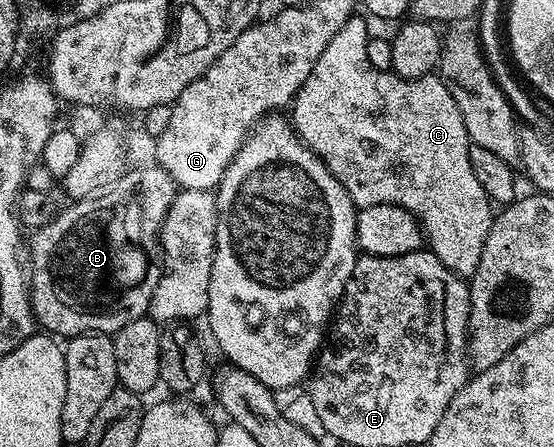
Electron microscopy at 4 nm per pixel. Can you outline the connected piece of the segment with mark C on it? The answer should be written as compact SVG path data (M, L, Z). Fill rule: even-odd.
M354 16L350 20L346 20L346 24L342 24L342 28L338 28L338 33L330 40L330 44L326 44L322 56L318 56L318 64L314 64L310 76L306 76L306 84L302 84L302 88L290 103L292 127L296 129L298 137L327 164L332 175L342 184L342 188L346 188L350 200L357 208L377 206L378 204L394 204L406 208L420 223L427 245L432 253L438 256L438 260L442 260L442 264L446 264L446 268L450 268L460 278L471 279L473 272L478 268L478 260L482 260L482 244L486 244L486 236L492 227L494 203L489 198L486 188L478 180L478 176L474 172L474 164L470 162L470 152L473 145L468 140L462 112L458 112L458 104L454 104L452 87L444 81L443 77L437 76L435 73L427 74L421 78L400 78L391 70L374 68L367 56L367 46L370 39L369 19L360 17Z

